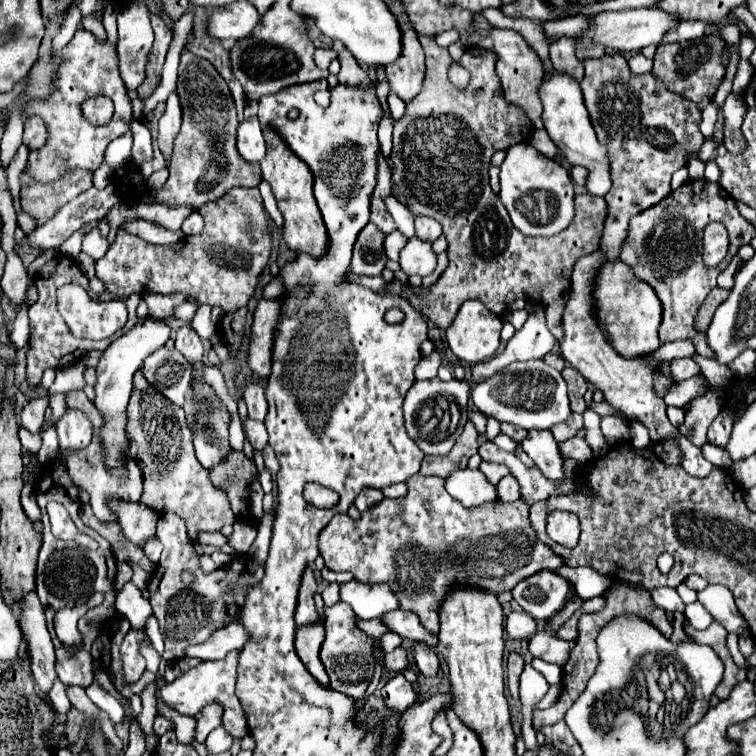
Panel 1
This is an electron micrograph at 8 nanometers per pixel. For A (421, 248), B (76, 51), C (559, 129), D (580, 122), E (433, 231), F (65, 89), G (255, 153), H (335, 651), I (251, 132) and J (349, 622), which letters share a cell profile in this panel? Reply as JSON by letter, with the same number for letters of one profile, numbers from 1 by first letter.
{"A":1,"B":2,"C":3,"D":3,"E":4,"F":2,"G":5,"H":6,"I":5,"J":6}

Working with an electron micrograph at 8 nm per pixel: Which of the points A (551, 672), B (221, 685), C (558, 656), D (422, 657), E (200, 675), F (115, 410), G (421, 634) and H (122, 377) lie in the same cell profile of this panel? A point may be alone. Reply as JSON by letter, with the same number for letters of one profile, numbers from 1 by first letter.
{"A":1,"B":2,"C":3,"D":4,"E":2,"F":5,"G":6,"H":5}

